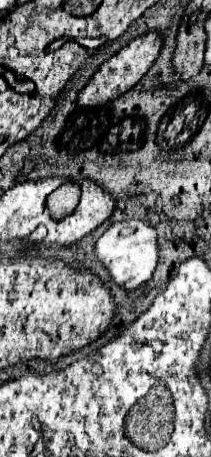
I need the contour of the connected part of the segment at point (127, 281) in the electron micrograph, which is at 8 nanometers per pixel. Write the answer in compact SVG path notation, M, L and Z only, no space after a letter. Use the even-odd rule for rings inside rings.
M129 219L121 223L113 223L97 241L95 253L99 255L101 263L109 269L111 277L117 285L125 291L137 289L139 285L147 283L159 263L159 241L157 231L153 225L147 225L143 219Z

